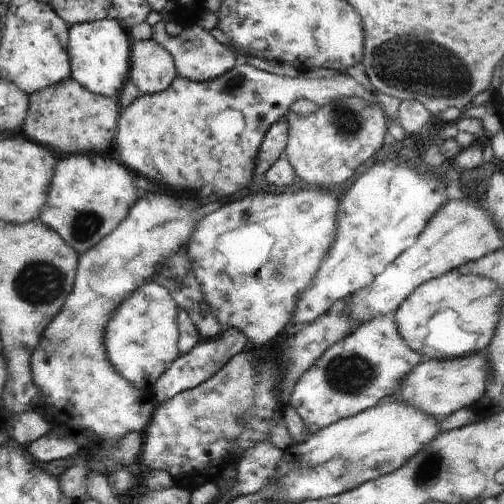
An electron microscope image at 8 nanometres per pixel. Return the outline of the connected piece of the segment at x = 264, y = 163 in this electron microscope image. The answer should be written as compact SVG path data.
M282 119L274 122L272 127L266 132L260 151L258 152L258 164L254 166L254 176L263 178L270 166L285 152L288 140L288 124Z

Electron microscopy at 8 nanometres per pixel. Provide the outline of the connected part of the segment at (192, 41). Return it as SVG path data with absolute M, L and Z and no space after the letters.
M162 24L153 26L152 39L172 54L174 64L176 64L177 76L188 78L193 82L205 82L219 78L235 68L236 58L234 58L232 47L226 47L220 44L208 30L202 26L192 27L184 24L184 28L178 36L169 36L164 30Z

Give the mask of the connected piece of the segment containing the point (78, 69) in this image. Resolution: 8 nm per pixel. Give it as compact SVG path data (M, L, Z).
M115 17L95 22L74 24L71 29L68 53L71 58L71 78L84 88L100 96L116 96L128 78L128 58L131 58L130 44L126 32L120 28Z

